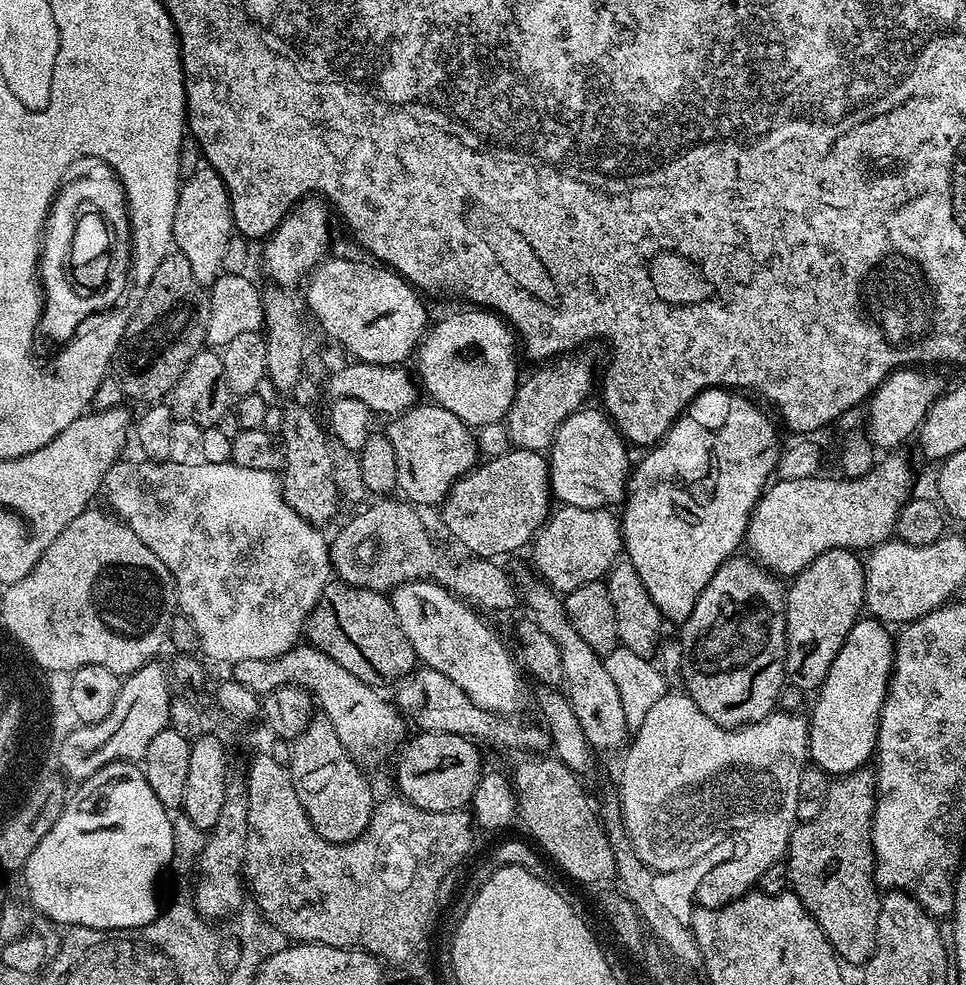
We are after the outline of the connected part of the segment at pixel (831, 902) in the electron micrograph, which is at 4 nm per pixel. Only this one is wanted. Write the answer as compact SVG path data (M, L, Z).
M865 766L849 776L833 779L828 786L827 801L818 818L799 823L791 834L786 853L788 882L826 934L843 963L861 967L873 956L877 946L877 918L881 895L876 883L876 860L872 846L872 811L876 805L876 778L871 767Z

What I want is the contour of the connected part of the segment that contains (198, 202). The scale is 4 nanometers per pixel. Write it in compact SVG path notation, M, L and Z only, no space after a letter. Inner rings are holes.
M202 166L180 186L172 231L175 251L182 253L186 262L190 262L190 270L194 270L194 278L198 278L200 284L211 286L225 271L224 259L233 239L234 221L228 188L213 168Z

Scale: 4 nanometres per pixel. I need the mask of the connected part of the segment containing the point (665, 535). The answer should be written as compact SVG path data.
M708 388L704 392L699 392L693 398L691 404L688 405L684 415L672 423L672 428L664 435L663 440L651 450L645 451L648 453L641 458L640 465L637 468L635 465L631 469L620 522L620 531L624 537L623 555L626 557L627 563L634 566L642 586L646 586L646 594L650 594L650 598L660 610L661 617L667 623L669 620L670 623L676 624L675 626L683 626L690 618L690 614L694 610L706 582L710 582L710 578L714 578L714 574L727 560L731 560L733 556L737 555L739 548L736 547L739 544L741 547L741 544L745 541L752 511L755 510L756 503L764 495L774 473L777 471L781 454L781 449L776 448L776 428L778 429L778 424L771 415L768 417L759 406L761 407L755 399L749 398L736 390Z

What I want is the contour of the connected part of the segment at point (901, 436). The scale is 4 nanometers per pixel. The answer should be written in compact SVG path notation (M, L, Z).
M920 366L910 368L897 368L895 372L888 375L880 385L872 393L867 401L866 409L868 408L868 428L866 427L866 435L873 445L880 450L896 450L903 440L908 440L917 435L920 430L920 423L926 418L926 414L930 410L930 406L936 399L945 391L946 384L943 384L938 377L935 376L935 371L925 370Z

